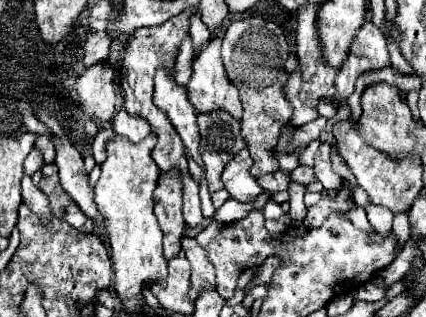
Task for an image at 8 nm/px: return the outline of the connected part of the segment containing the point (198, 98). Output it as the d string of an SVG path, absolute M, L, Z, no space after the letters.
M215 36L215 38L207 40L207 44L195 56L195 60L193 60L193 74L191 74L191 80L187 84L189 100L191 100L191 104L195 106L197 112L209 112L209 110L223 108L223 110L231 112L233 118L241 120L243 106L239 102L239 90L229 80L229 76L225 72L225 66L223 66L223 60L221 60L221 38L223 36Z

